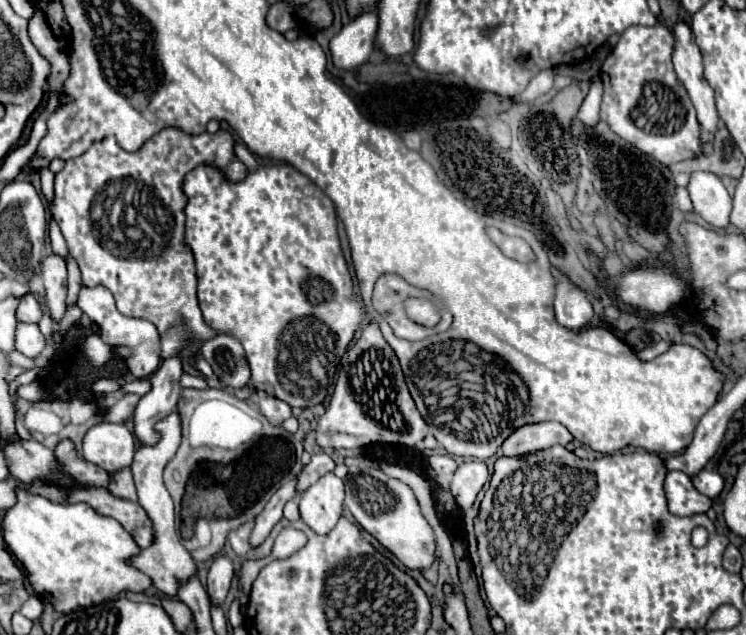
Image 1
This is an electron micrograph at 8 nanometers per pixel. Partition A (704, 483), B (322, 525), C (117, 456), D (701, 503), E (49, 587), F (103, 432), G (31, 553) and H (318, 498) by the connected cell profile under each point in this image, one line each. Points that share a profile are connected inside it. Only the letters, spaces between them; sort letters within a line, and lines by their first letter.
A
B H
C F
D
E G

